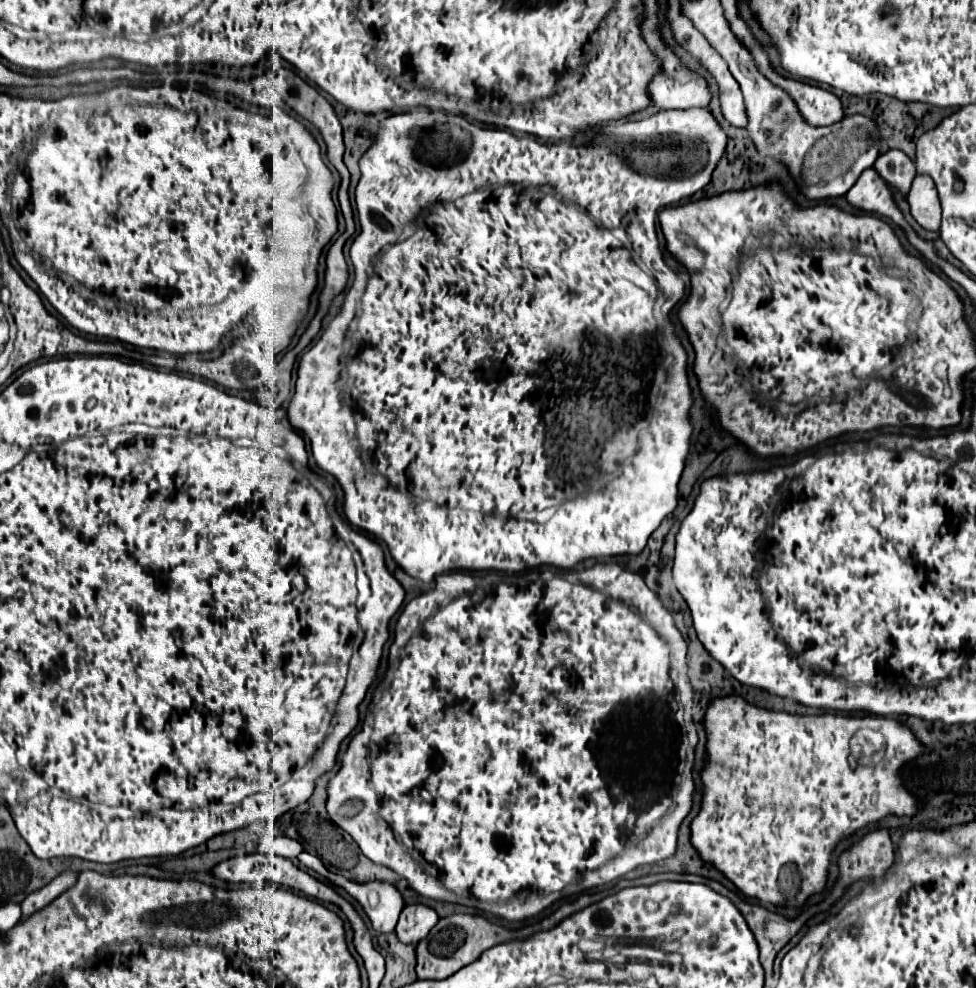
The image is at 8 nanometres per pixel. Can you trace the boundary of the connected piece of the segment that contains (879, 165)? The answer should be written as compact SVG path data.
M888 151L884 155L880 155L874 163L876 171L892 185L896 187L900 193L908 195L912 179L916 177L916 167L914 163L902 153L902 151Z

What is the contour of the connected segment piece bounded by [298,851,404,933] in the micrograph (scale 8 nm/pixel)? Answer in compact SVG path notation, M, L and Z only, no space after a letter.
M306 851L300 853L298 861L304 867L308 867L310 871L314 871L320 877L324 877L326 881L330 881L332 885L348 891L364 907L364 911L370 917L372 927L376 931L380 931L380 933L394 931L398 917L400 917L400 911L404 909L404 899L394 885L380 883L380 881L372 881L372 883L348 881L346 877L342 877L338 873L330 873L316 855L310 855Z

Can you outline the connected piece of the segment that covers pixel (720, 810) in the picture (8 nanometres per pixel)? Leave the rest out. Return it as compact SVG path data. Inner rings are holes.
M728 695L728 697L716 697L704 715L704 731L708 737L706 743L706 765L700 771L700 779L702 779L702 801L700 801L700 811L698 815L692 819L690 825L690 843L692 847L696 847L698 855L702 857L702 861L714 865L726 879L730 879L746 897L754 897L762 903L770 903L776 907L786 907L786 909L798 909L806 903L806 899L814 893L822 893L826 887L826 879L828 879L828 867L830 867L830 853L832 849L852 837L856 831L860 831L862 827L868 827L880 819L884 819L886 815L896 815L896 817L912 817L918 813L920 809L920 801L916 799L916 795L908 793L908 789L904 787L904 781L900 777L900 769L904 763L920 757L920 753L924 753L924 745L916 739L916 735L912 733L910 727L906 727L904 723L896 721L896 719L886 719L886 717L874 717L874 715L866 715L866 717L848 717L848 715L792 715L786 711L770 711L770 709L760 709L750 705L744 697L740 695ZM860 727L868 727L868 729L878 729L884 737L886 737L886 755L884 759L874 765L874 767L850 767L848 765L848 741L850 737L860 729Z

